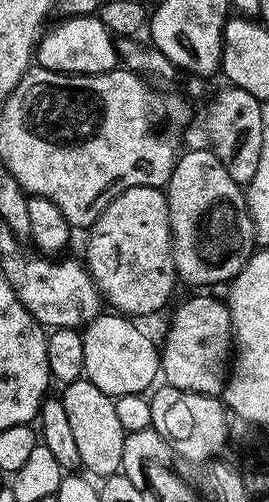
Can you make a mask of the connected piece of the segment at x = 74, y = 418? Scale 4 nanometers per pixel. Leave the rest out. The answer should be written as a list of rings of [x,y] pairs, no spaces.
[[[86,377],[66,384],[62,391],[61,398],[65,405],[65,413],[69,416],[69,426],[83,462],[82,470],[91,477],[116,474],[123,465],[125,441],[128,434],[121,429],[115,399],[101,393],[101,389],[97,389],[97,385],[90,383]]]

